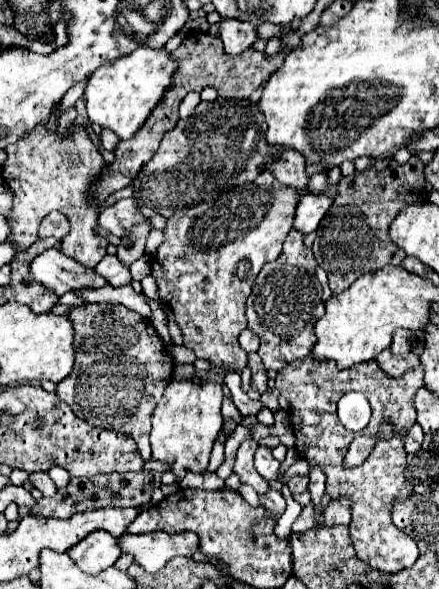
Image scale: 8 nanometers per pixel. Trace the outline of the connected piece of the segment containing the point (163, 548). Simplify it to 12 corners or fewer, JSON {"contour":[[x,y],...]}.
{"contour":[[193,532],[143,536],[117,542],[147,572],[159,572],[171,554],[193,554]]}

